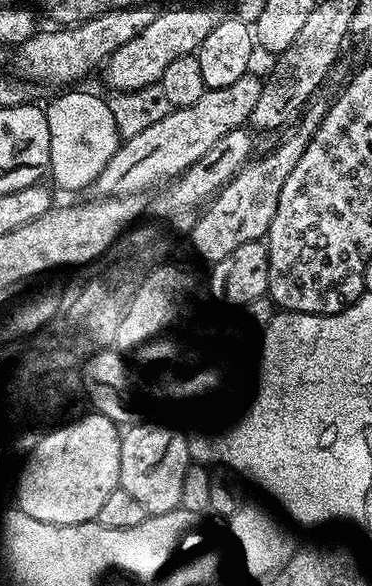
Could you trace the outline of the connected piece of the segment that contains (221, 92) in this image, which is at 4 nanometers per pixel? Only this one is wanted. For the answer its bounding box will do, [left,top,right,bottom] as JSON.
[94,71,261,195]

